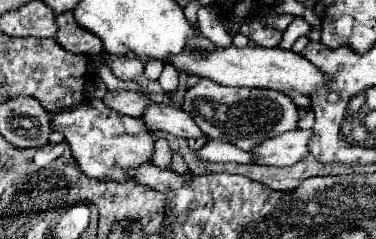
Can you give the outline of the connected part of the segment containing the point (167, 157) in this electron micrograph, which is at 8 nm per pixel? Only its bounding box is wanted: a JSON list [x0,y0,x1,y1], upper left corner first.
[152,140,172,170]

